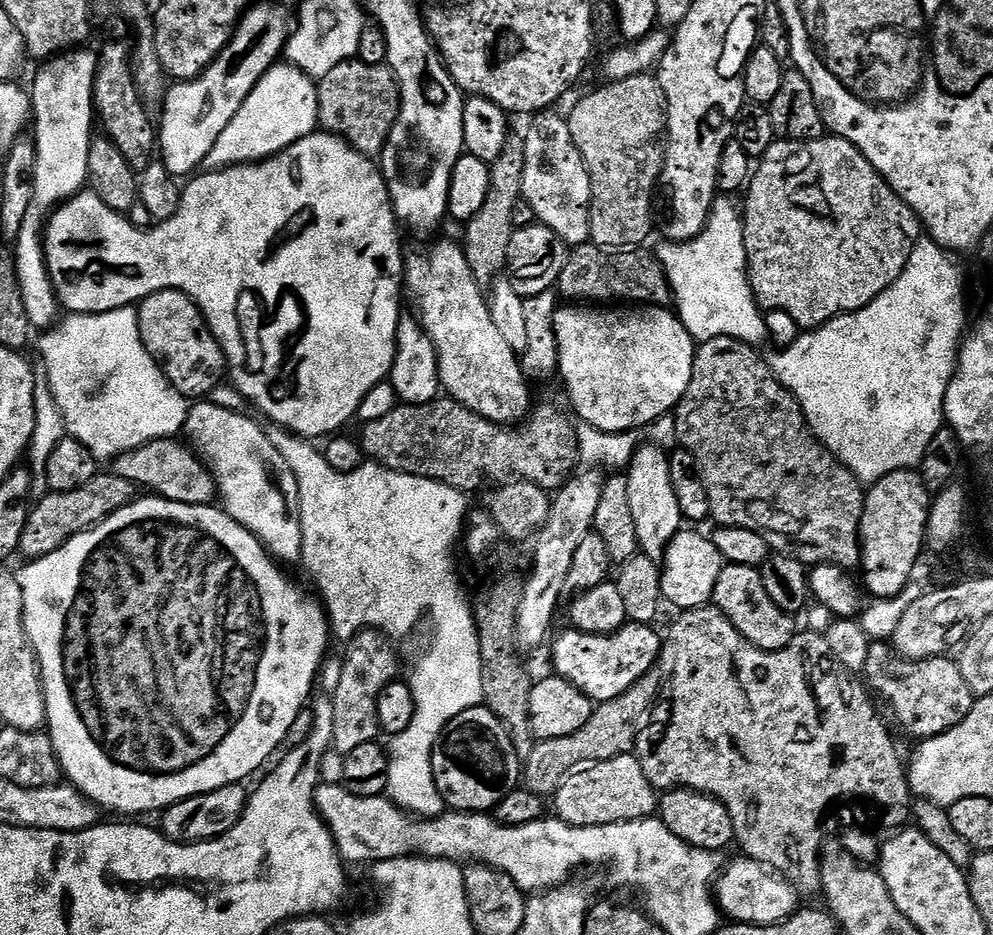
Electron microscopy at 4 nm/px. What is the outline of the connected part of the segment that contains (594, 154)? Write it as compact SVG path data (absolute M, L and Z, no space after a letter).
M651 75L614 80L603 86L582 97L566 119L592 183L591 243L600 248L635 248L643 245L652 232L652 187L655 184L657 187L662 176L662 133L666 117L658 85Z

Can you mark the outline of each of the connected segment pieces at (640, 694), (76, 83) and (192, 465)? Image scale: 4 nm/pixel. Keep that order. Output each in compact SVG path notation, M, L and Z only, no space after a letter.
M646 675L618 698L597 703L593 707L592 717L574 734L566 734L566 738L550 738L533 743L532 753L526 756L522 764L523 787L548 798L560 787L562 781L581 766L629 755L636 739L647 730L648 723L652 720L652 707L656 704L656 695L660 688L662 692L659 675Z
M74 48L50 58L39 66L40 73L30 87L31 119L36 120L36 165L32 178L32 201L22 222L20 236L14 243L16 277L22 290L23 315L39 330L57 323L58 301L48 264L44 261L42 233L50 213L87 185L88 159L94 139L94 101L92 91L96 81L99 53L93 49Z
M176 438L155 440L116 457L115 475L126 478L131 484L137 485L141 489L148 488L144 490L161 496L163 500L183 504L211 505L218 496L212 473L204 467L204 461L187 443L184 445L179 444L180 442Z

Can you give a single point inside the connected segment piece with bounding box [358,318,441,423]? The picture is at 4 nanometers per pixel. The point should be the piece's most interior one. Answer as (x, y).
(415, 377)

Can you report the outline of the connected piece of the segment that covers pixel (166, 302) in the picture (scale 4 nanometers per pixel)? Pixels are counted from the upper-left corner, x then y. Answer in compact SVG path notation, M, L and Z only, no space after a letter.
M178 290L155 292L139 301L136 317L146 350L181 396L204 398L221 383L220 372L222 376L226 361L220 351L220 343L212 336L204 323L204 316L189 296Z

